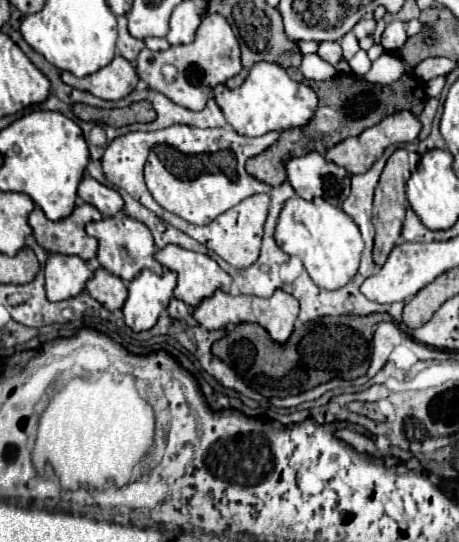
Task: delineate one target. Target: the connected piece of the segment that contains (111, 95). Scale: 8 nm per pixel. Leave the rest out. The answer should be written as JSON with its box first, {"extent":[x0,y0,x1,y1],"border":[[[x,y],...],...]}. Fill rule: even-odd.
{"extent":[62,57,138,99],"border":[[[114,57],[110,65],[102,67],[100,71],[86,75],[86,77],[74,77],[68,71],[62,71],[62,81],[74,89],[88,91],[100,99],[122,99],[126,97],[138,83],[138,75],[134,67],[124,57]]]}

